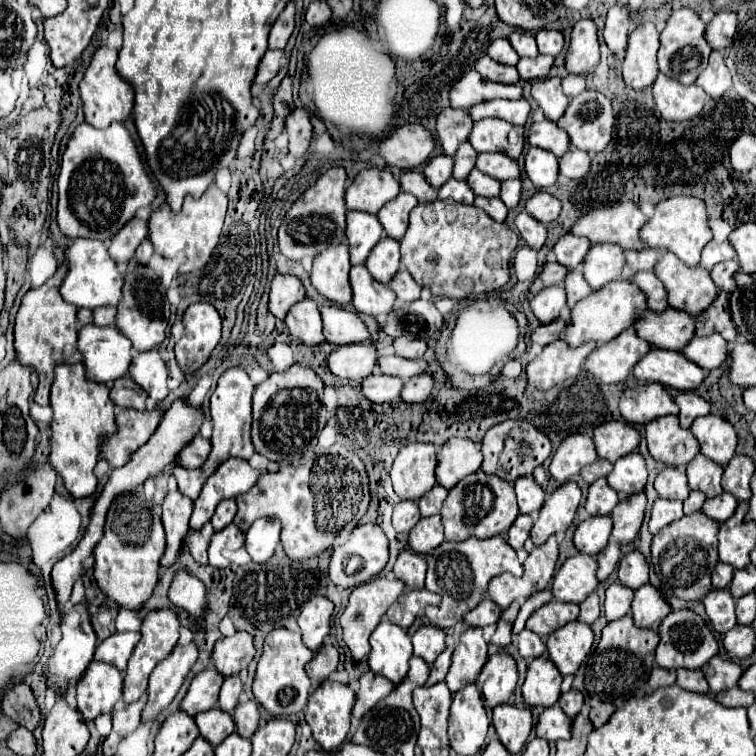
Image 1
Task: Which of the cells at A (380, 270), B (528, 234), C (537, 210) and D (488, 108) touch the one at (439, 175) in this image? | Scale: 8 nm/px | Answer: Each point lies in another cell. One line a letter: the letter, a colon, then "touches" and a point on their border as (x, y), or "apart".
A: apart
B: apart
C: apart
D: apart

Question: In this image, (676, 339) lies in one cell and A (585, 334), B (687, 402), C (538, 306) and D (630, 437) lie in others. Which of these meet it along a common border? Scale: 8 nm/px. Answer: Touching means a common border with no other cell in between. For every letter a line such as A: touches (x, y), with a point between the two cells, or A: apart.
A: touches (639, 316)
B: apart
C: apart
D: apart

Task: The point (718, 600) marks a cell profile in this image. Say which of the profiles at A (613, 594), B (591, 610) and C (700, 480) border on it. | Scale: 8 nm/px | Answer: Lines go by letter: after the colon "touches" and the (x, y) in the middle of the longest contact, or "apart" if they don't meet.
A: apart
B: apart
C: apart

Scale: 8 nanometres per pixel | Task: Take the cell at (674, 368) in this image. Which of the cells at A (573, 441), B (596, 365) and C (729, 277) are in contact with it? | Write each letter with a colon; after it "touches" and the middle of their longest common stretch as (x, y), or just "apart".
A: apart
B: touches (639, 361)
C: apart

